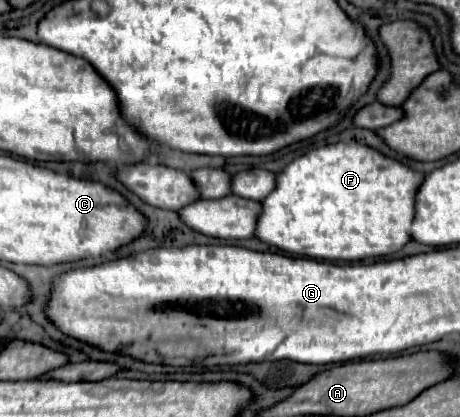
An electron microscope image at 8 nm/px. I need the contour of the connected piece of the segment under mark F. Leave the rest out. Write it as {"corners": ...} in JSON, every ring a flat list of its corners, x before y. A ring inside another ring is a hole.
{"corners":[[338,142,314,148,308,154,292,160,280,174,276,174,276,188,260,202,262,212,256,220,254,236,260,242,276,246,284,252,316,260,358,262,398,252,410,240,408,228,414,210,412,194,416,192,422,178,424,174,382,156,364,144]]}

